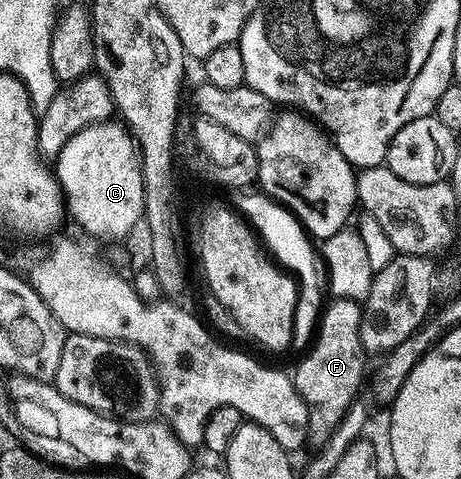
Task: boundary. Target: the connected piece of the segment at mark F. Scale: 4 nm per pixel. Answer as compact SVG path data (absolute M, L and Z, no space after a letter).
M331 300L321 314L316 336L306 353L310 354L299 363L298 370L293 370L296 391L308 407L311 438L329 437L340 419L344 419L350 404L359 396L358 388L362 385L362 372L366 369L367 360L360 337L362 310L363 306L357 300Z

